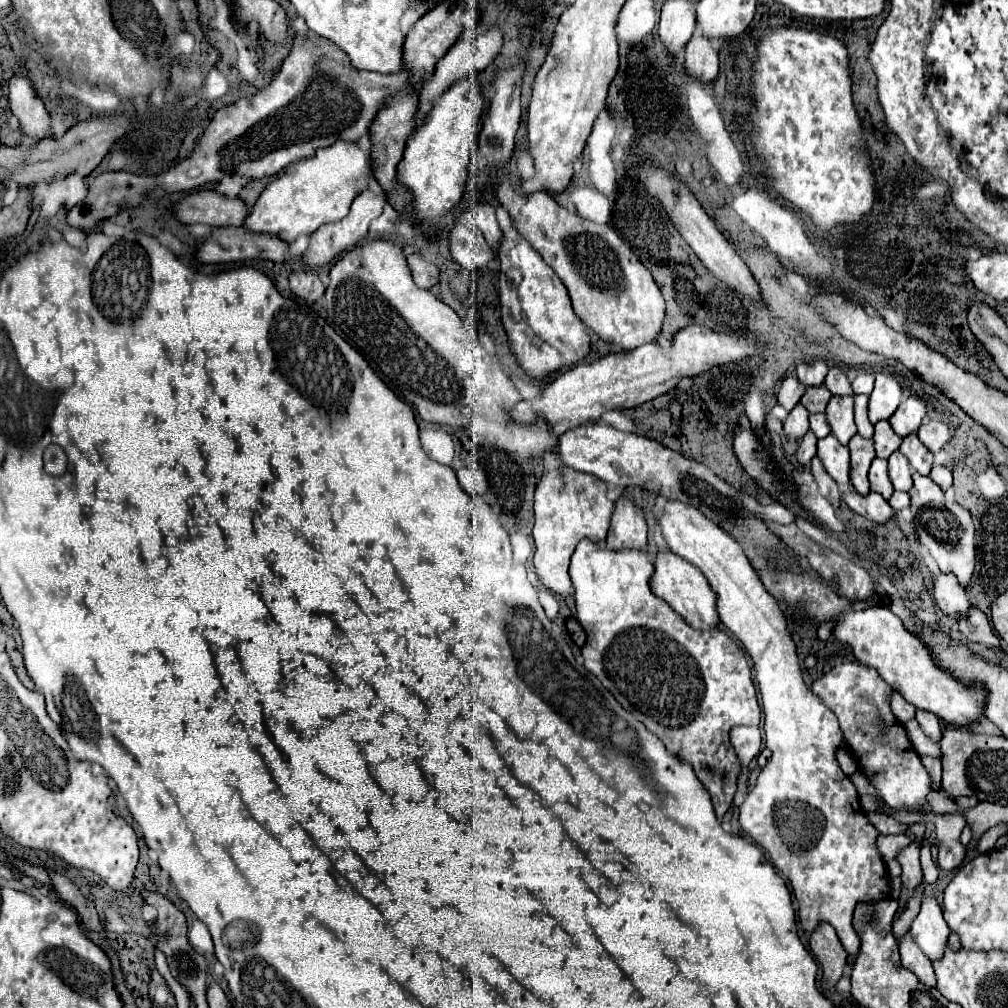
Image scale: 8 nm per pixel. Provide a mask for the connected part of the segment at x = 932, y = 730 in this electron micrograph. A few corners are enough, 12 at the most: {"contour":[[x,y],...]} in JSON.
{"contour":[[916,711],[915,719],[935,743],[942,737],[933,713]]}

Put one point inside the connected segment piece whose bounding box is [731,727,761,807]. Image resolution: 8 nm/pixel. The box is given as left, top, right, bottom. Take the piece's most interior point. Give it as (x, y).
(747, 740)

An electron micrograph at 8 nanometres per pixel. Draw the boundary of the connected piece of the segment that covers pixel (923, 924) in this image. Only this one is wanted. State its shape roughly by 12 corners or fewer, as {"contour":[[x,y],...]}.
{"contour":[[935,897],[921,903],[911,937],[931,961],[943,957],[949,927]]}

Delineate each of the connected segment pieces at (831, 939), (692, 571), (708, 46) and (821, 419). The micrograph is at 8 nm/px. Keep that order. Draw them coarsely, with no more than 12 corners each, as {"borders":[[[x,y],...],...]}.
{"borders":[[[821,923],[809,947],[823,967],[823,989],[843,975],[847,951],[835,929]],[[659,553],[651,591],[695,629],[715,629],[715,591],[673,553]],[[695,33],[685,47],[685,75],[711,83],[719,55],[709,39]],[[823,413],[809,415],[809,429],[817,439],[831,433]]]}

